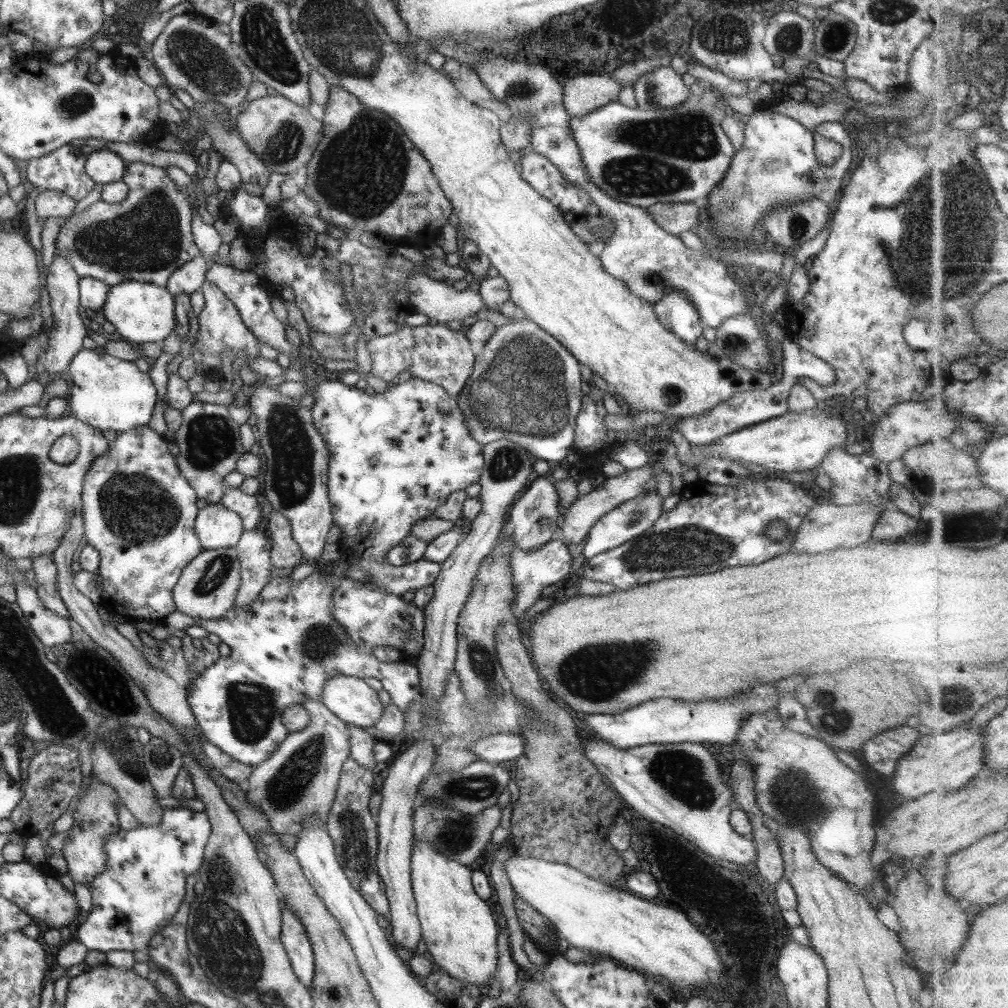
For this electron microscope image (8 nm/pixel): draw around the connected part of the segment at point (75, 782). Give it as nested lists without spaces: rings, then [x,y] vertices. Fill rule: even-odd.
[[[49,745],[29,760],[23,796],[8,818],[13,822],[14,832],[25,839],[35,836],[67,810],[71,798],[77,794],[81,784],[79,765],[77,751],[60,745]]]

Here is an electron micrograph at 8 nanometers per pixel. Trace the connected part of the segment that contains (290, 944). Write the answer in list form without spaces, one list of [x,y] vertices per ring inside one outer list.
[[[282,901],[279,909],[282,920],[280,924],[281,944],[297,980],[305,988],[309,988],[314,971],[311,945],[302,924],[286,906],[282,906]]]

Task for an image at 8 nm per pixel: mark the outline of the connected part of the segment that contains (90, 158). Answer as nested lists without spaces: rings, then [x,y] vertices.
[[[106,149],[87,150],[84,170],[94,184],[103,186],[121,180],[125,162]]]

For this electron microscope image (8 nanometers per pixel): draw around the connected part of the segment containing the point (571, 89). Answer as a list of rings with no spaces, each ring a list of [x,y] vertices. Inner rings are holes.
[[[609,73],[577,75],[563,84],[562,106],[568,116],[585,116],[608,102],[617,102],[619,89]]]

